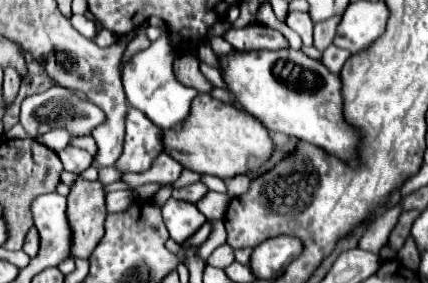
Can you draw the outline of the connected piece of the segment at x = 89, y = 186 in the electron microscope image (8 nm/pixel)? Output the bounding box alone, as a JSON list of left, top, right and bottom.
[67,179,107,257]

